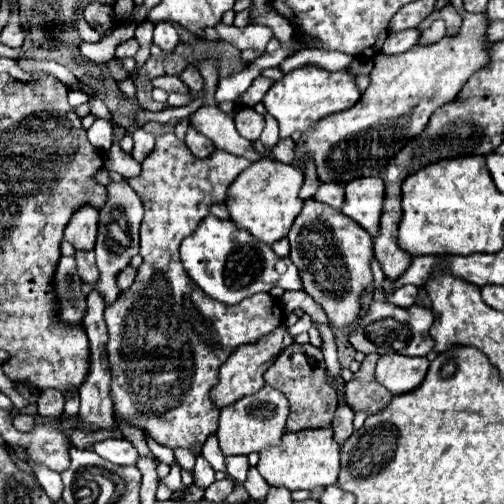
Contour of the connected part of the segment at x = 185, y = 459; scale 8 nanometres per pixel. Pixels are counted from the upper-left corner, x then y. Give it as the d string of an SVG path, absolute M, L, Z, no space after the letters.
M176 448L176 450L174 450L174 454L176 454L176 460L178 460L180 468L184 468L184 470L188 470L188 472L192 474L196 458L190 454L190 450L182 450L182 448Z

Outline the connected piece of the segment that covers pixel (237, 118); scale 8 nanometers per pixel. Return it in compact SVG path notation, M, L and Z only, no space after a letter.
M244 106L244 108L234 112L234 124L236 124L240 136L254 142L254 140L258 140L260 132L264 128L264 116L258 114L254 108Z

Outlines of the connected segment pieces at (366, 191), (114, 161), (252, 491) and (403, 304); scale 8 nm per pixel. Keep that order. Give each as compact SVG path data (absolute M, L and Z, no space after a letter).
M364 176L348 182L342 212L358 222L370 236L380 232L380 216L384 204L384 180L380 176Z
M116 122L112 124L112 128L114 128L114 140L112 140L110 150L108 150L106 156L104 156L104 166L106 166L108 170L118 172L122 178L132 178L132 176L140 174L140 164L138 164L136 160L132 160L132 156L120 148L120 140L122 140L124 134L126 134L124 128L118 126Z
M250 468L250 470L248 470L248 478L246 478L246 482L244 482L244 488L246 488L248 494L252 496L252 500L260 500L260 498L264 498L264 496L268 494L270 484L264 482L264 478L260 476L260 472L258 472L256 468Z
M402 286L390 296L390 302L400 306L400 308L410 308L416 302L416 296L418 296L418 288L416 286Z

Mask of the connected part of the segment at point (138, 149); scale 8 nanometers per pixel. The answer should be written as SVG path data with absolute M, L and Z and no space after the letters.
M138 128L138 130L132 134L132 138L134 138L134 150L132 150L132 156L134 156L138 162L142 162L142 160L152 152L156 138L154 138L150 132L142 130L142 128Z

